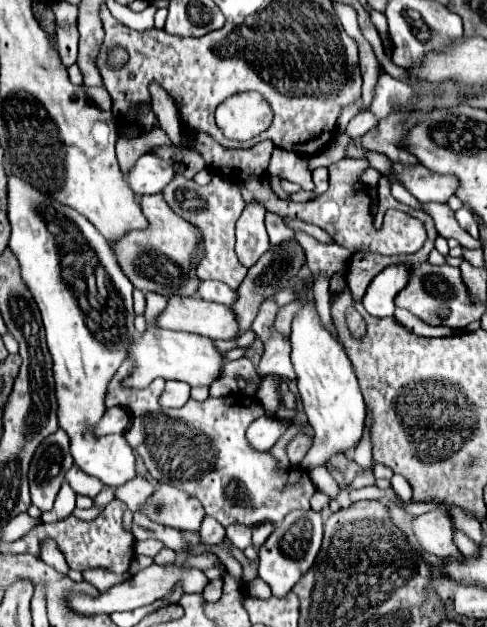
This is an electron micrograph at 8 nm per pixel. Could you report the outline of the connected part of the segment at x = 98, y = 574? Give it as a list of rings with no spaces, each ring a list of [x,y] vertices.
[[[92,569],[92,571],[84,571],[84,579],[88,583],[92,583],[98,591],[106,591],[110,585],[116,585],[120,581],[126,581],[128,579],[128,573],[126,575],[114,575],[110,571],[104,571],[104,569]]]

